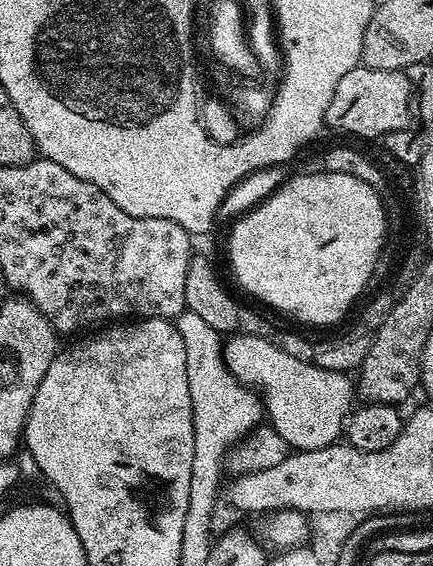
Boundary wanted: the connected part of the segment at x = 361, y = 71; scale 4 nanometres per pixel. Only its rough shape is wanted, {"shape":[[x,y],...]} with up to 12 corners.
{"shape":[[349,67],[324,124],[383,139],[407,130],[414,90],[402,69]]}

